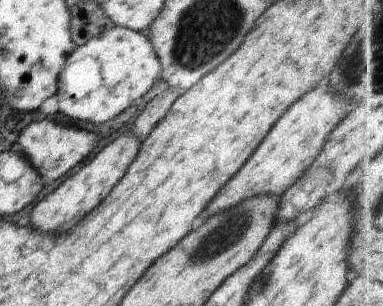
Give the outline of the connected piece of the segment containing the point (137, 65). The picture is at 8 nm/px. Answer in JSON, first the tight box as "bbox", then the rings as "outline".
{"bbox":[55,25,161,125],"outline":[[[113,25],[104,35],[92,37],[68,56],[55,95],[59,111],[70,119],[100,125],[126,111],[134,99],[152,89],[156,79],[161,78],[161,71],[160,60],[148,37],[139,31]]]}

